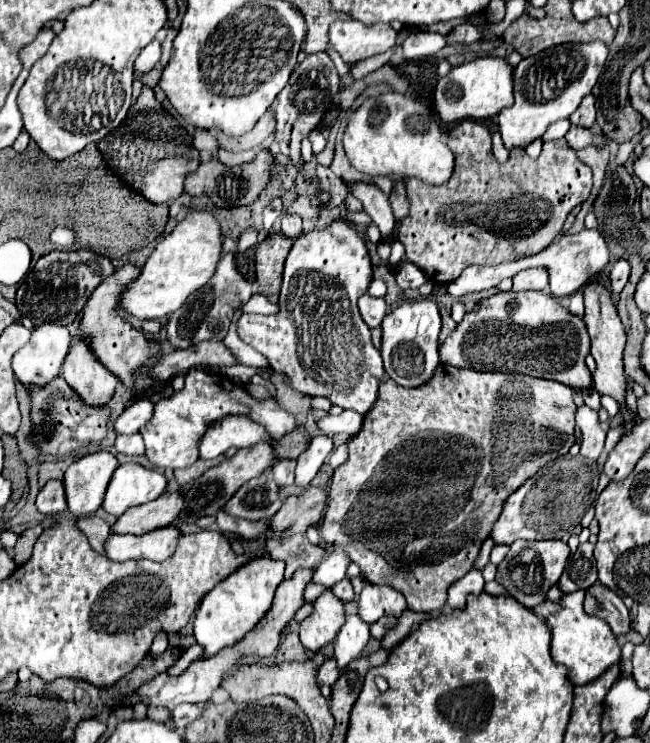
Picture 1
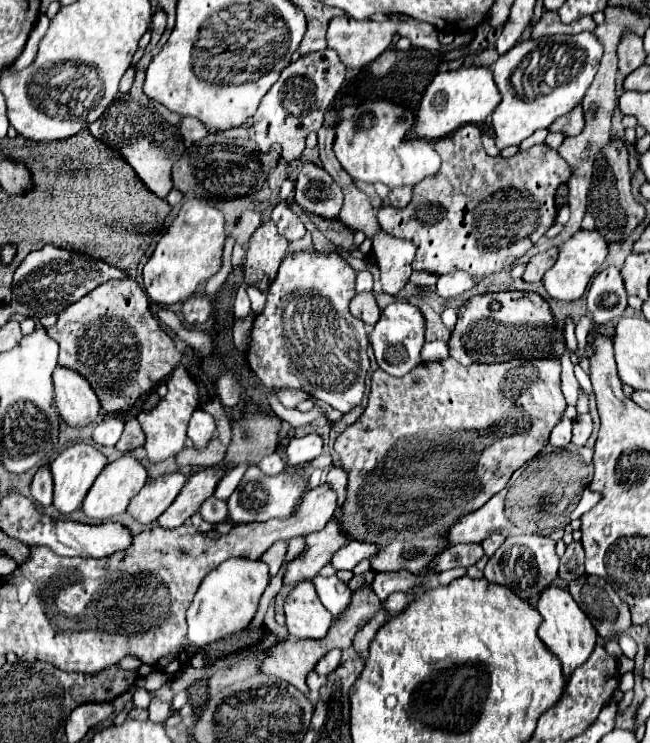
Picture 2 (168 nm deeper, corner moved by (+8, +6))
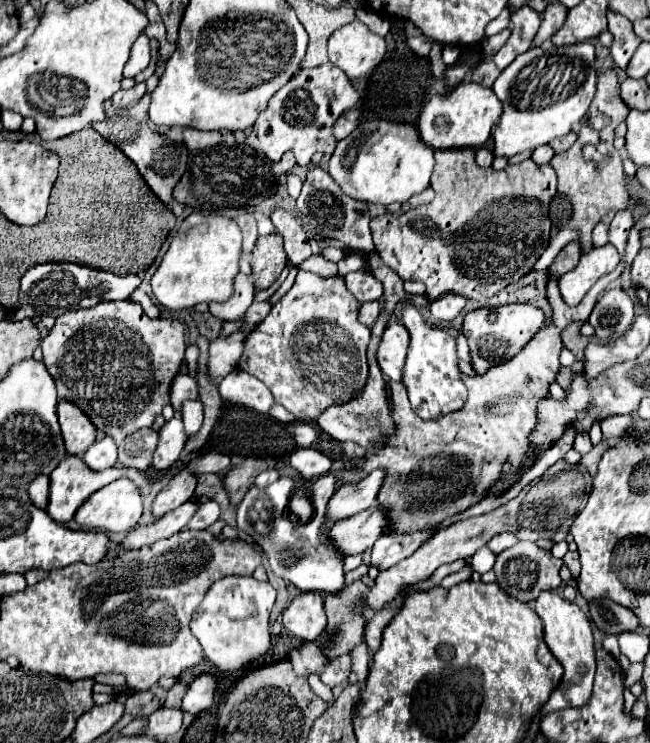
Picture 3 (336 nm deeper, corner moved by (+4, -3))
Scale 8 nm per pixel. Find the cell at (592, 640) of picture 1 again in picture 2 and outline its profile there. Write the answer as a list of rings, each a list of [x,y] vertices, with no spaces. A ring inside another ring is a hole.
[[[557,586],[545,588],[545,592],[541,592],[541,596],[539,596],[537,610],[543,618],[543,622],[539,626],[539,638],[561,660],[563,676],[569,680],[573,670],[577,666],[581,666],[591,656],[591,652],[595,648],[597,632],[595,632],[591,620],[587,618],[587,614],[577,606],[577,602],[569,594],[569,590],[563,590],[563,588],[557,588]]]

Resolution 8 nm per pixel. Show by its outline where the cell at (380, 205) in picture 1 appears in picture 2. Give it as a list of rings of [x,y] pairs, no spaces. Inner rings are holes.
[[[379,232],[373,238],[373,254],[381,270],[381,286],[385,294],[397,296],[399,290],[409,282],[413,252],[415,246],[409,240],[391,238],[385,236],[385,232]]]

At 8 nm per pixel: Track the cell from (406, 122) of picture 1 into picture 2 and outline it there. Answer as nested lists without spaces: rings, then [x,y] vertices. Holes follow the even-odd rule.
[[[367,100],[363,102],[355,116],[341,120],[335,132],[333,150],[341,166],[349,172],[355,182],[383,182],[389,188],[415,186],[421,180],[433,176],[441,164],[439,154],[427,140],[409,140],[407,132],[413,126],[413,118],[407,112],[387,100]]]

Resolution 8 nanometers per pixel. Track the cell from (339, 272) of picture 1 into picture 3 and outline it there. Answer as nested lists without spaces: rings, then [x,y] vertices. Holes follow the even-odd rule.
[[[299,271],[293,287],[273,305],[269,317],[265,317],[265,321],[261,321],[261,325],[257,325],[247,335],[245,351],[239,359],[239,369],[263,381],[273,393],[275,403],[289,409],[297,419],[311,421],[331,405],[353,401],[353,397],[357,397],[357,393],[361,393],[361,389],[365,387],[369,375],[365,351],[371,331],[357,321],[359,307],[361,303],[357,303],[349,293],[341,275],[321,277],[317,273]]]

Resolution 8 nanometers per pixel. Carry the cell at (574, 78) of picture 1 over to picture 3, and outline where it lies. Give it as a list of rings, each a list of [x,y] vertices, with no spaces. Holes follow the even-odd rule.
[[[589,41],[565,47],[551,45],[551,53],[533,47],[501,71],[493,91],[503,103],[503,115],[493,129],[493,153],[513,157],[525,149],[545,145],[553,137],[567,135],[587,113],[597,91],[595,47]]]

